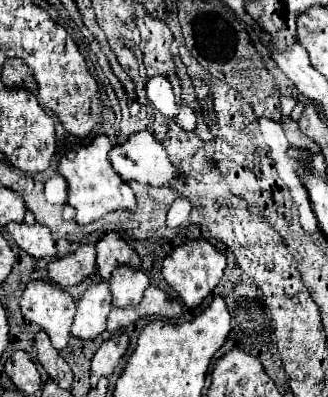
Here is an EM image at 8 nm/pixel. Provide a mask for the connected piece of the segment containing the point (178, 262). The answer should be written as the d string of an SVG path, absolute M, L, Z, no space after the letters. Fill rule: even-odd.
M195 239L195 241L187 241L187 243L179 245L171 255L167 255L165 261L163 261L161 271L163 271L165 281L177 291L177 295L181 297L181 301L187 307L195 309L195 307L199 307L213 293L213 289L217 287L217 283L223 277L225 265L227 265L225 253L217 251L205 239Z

